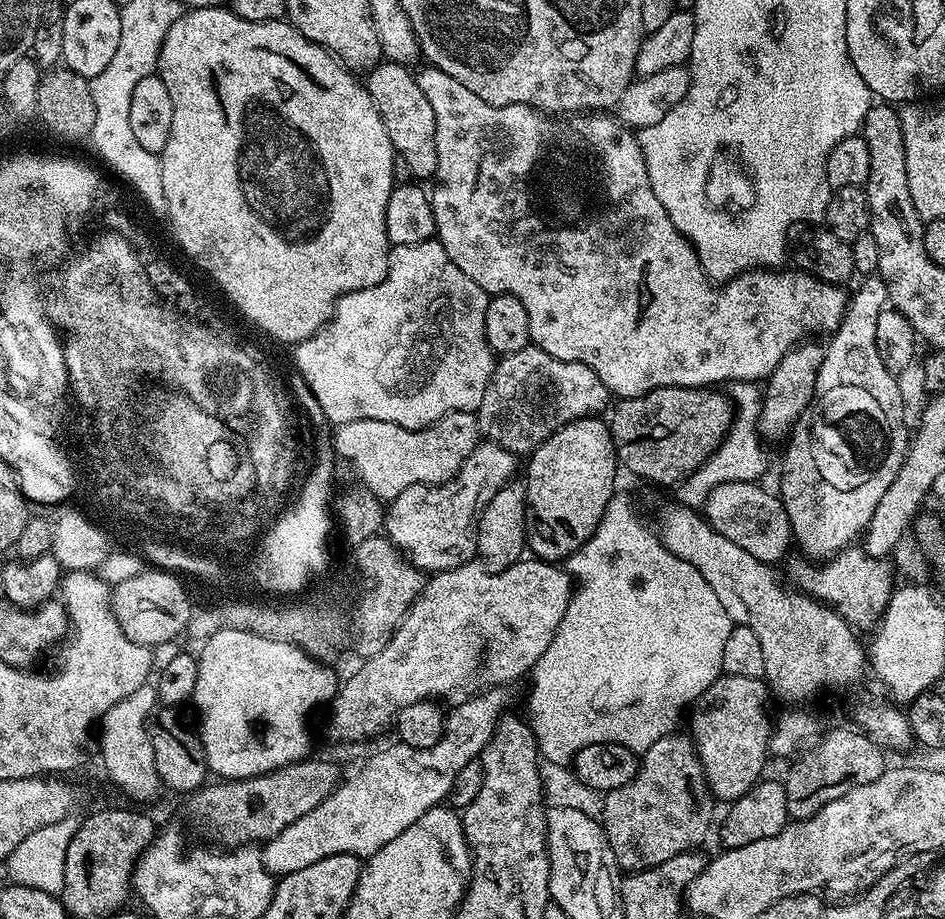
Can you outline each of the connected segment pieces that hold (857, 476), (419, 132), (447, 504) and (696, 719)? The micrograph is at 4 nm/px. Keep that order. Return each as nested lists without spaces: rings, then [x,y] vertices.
[[[878,274],[863,277],[859,282],[856,293],[853,291],[848,297],[842,322],[831,333],[829,340],[832,341],[827,341],[814,398],[810,398],[810,406],[806,406],[792,427],[792,434],[786,441],[788,449],[780,464],[778,495],[792,524],[795,545],[800,546],[804,551],[801,553],[813,562],[829,560],[865,531],[875,507],[895,481],[910,443],[910,432],[904,429],[904,396],[896,381],[899,379],[886,370],[878,355],[878,342],[874,342],[878,314],[889,307],[888,291]]]
[[[384,60],[367,73],[366,87],[386,126],[386,134],[390,134],[392,151],[406,158],[413,178],[431,181],[436,174],[436,123],[434,110],[422,90],[418,90],[415,75],[403,64]]]
[[[489,442],[477,444],[470,458],[462,462],[455,476],[446,483],[406,486],[402,494],[392,499],[384,513],[383,535],[391,540],[395,548],[407,554],[415,568],[425,574],[448,572],[451,568],[469,563],[477,555],[475,523],[480,519],[482,510],[486,510],[486,502],[490,502],[490,498],[498,494],[500,487],[517,475],[516,460],[518,460],[517,453],[506,450],[502,446]]]
[[[722,674],[691,705],[690,735],[696,741],[696,753],[700,755],[708,789],[717,801],[737,800],[765,775],[764,763],[770,760],[768,743],[774,731],[773,721],[768,721],[768,700],[770,689],[763,679]]]

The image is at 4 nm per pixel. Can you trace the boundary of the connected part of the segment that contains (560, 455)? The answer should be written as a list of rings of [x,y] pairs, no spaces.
[[[587,416],[570,422],[558,431],[552,432],[527,457],[526,475],[526,518],[524,519],[524,539],[526,548],[535,559],[549,562],[564,562],[581,548],[594,534],[606,506],[617,491],[616,488],[616,447],[612,441],[612,431],[603,419]]]

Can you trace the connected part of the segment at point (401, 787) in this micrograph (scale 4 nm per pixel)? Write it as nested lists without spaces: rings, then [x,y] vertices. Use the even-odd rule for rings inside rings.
[[[503,687],[490,688],[486,692],[481,692],[479,696],[455,705],[447,713],[444,733],[438,742],[434,742],[434,746],[411,748],[399,742],[392,742],[389,748],[384,748],[377,756],[370,757],[368,764],[362,765],[349,780],[347,777],[337,784],[333,792],[321,804],[314,806],[314,810],[310,810],[310,814],[302,814],[298,822],[290,822],[290,826],[286,826],[260,848],[260,857],[266,870],[271,872],[273,877],[279,878],[294,870],[314,866],[314,862],[322,862],[322,858],[330,858],[334,854],[345,852],[351,856],[367,858],[373,856],[378,850],[382,850],[386,842],[398,838],[398,834],[402,834],[402,830],[418,822],[422,814],[437,807],[447,797],[450,786],[454,786],[454,778],[458,775],[458,770],[462,770],[466,762],[477,759],[484,751],[497,724],[505,715],[504,707],[508,704],[508,696],[504,692],[507,691]]]

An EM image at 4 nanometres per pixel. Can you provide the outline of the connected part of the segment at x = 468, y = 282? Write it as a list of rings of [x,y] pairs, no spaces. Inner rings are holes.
[[[433,238],[426,242],[418,242],[414,246],[395,246],[388,253],[388,273],[386,278],[382,278],[382,282],[346,294],[337,302],[336,308],[332,311],[332,319],[322,325],[310,338],[301,340],[295,345],[295,371],[300,372],[302,378],[306,380],[306,385],[318,398],[318,403],[322,406],[329,425],[332,426],[355,420],[377,420],[394,422],[403,428],[418,430],[438,423],[450,412],[476,412],[482,404],[482,396],[486,393],[487,383],[490,382],[497,361],[492,348],[486,342],[486,306],[489,299],[489,293],[484,292],[482,286],[478,286],[478,282],[473,282],[466,274],[462,274],[462,270],[458,270],[458,266],[454,266],[454,262],[450,262],[450,254],[446,254],[439,240]]]

